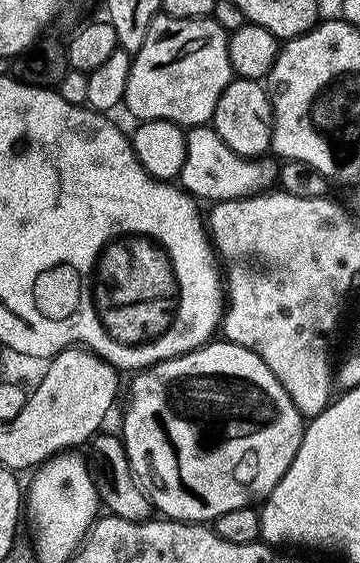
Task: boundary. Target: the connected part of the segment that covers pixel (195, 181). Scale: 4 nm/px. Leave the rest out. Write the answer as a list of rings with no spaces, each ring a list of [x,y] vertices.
[[[208,124],[192,126],[185,135],[185,158],[179,178],[180,188],[198,202],[216,203],[240,197],[253,197],[274,188],[277,169],[269,159],[250,159],[235,155]]]

